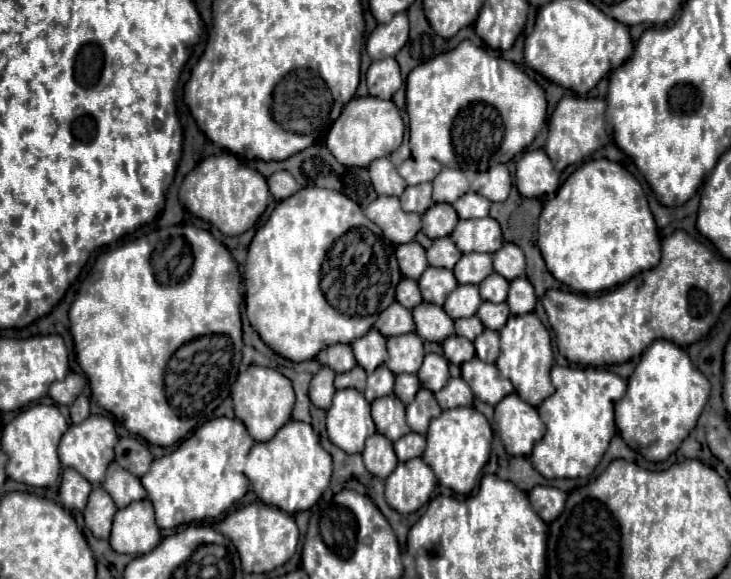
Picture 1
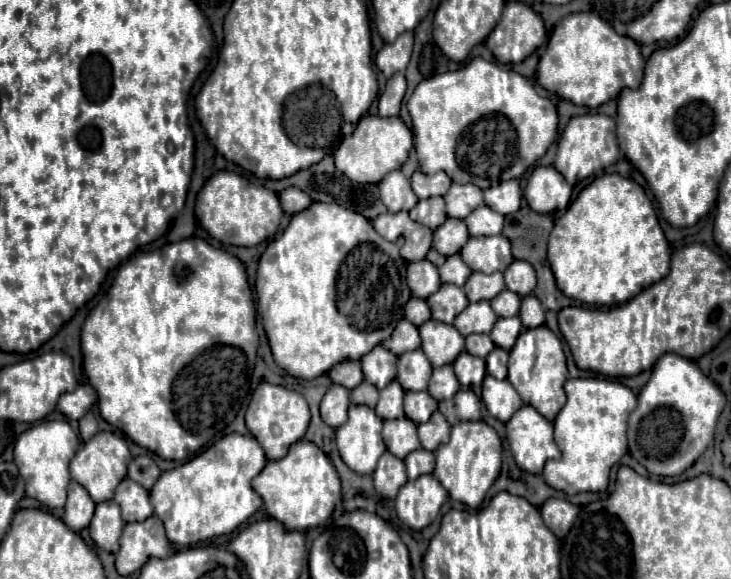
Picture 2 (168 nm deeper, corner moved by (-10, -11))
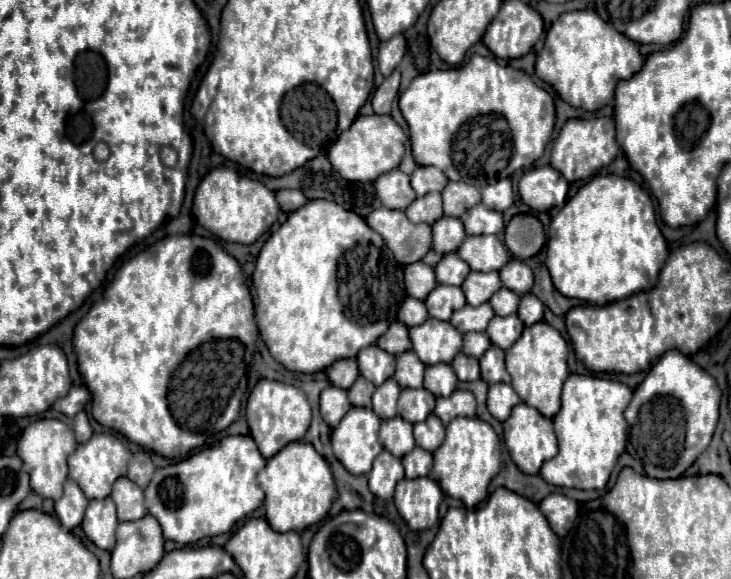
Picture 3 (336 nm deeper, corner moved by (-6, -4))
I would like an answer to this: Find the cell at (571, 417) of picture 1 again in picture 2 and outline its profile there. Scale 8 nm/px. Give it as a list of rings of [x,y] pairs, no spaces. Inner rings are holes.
[[[599,377],[569,379],[565,383],[567,403],[555,417],[555,441],[561,449],[561,459],[545,463],[543,479],[557,491],[601,493],[609,487],[611,467],[627,453],[627,419],[635,409],[635,393],[621,385]]]

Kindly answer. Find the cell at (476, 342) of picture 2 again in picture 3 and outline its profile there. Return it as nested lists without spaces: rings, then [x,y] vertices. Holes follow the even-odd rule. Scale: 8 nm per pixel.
[[[467,332],[463,336],[463,352],[471,354],[471,356],[479,358],[489,346],[491,346],[491,340],[485,332]]]

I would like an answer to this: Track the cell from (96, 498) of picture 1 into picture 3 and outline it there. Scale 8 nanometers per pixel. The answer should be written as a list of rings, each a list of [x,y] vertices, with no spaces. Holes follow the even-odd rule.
[[[111,498],[103,500],[91,500],[85,518],[83,518],[83,532],[85,536],[103,550],[113,550],[115,546],[115,530],[117,530],[117,512],[115,502]]]

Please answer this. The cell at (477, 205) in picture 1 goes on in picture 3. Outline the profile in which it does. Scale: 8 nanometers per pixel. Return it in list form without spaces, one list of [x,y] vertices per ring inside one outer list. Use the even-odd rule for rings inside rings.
[[[483,204],[469,208],[461,220],[467,228],[467,234],[499,234],[503,230],[503,214],[489,210]]]

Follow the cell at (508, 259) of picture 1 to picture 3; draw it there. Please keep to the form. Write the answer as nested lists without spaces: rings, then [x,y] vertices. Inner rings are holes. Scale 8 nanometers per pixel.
[[[515,258],[509,260],[499,270],[499,274],[501,274],[501,282],[509,290],[517,292],[519,296],[521,294],[527,294],[531,290],[531,286],[533,286],[533,270],[525,262],[521,262],[521,260],[515,260]]]

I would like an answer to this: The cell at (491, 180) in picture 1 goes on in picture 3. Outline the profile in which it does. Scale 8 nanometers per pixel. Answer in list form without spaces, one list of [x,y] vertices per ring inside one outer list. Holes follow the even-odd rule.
[[[503,178],[495,184],[481,188],[481,194],[483,194],[483,204],[497,212],[503,212],[513,204],[513,186],[509,178]]]

